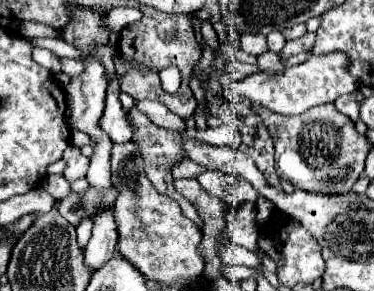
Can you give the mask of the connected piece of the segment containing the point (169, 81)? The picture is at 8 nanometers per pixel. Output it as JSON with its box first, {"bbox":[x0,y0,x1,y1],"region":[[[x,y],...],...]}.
{"bbox":[159,66,181,93],"region":[[[170,66],[163,69],[159,73],[159,77],[165,91],[175,93],[175,91],[178,90],[179,84],[181,83],[181,76],[176,67]]]}

